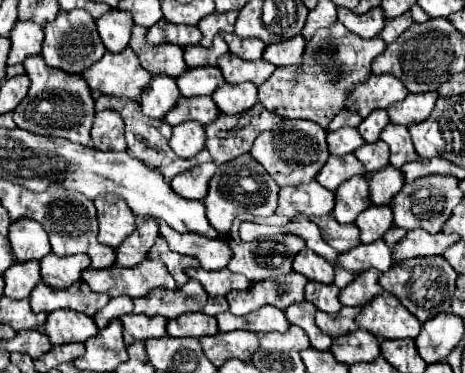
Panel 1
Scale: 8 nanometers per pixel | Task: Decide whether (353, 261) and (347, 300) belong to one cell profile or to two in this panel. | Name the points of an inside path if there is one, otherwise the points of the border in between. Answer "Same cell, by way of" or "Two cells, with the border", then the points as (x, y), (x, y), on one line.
Two cells, with the border (341, 289), (345, 288), (347, 283), (352, 282), (356, 276), (366, 272), (366, 270), (378, 269), (379, 273), (381, 273)

